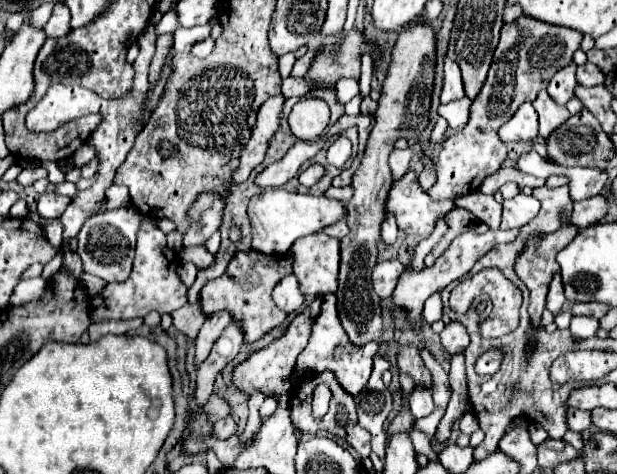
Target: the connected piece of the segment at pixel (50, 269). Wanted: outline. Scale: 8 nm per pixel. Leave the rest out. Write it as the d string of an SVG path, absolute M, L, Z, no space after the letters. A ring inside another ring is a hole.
M58 252L58 258L50 260L50 262L44 266L44 270L42 270L42 278L44 278L44 280L50 280L50 278L60 270L60 266L62 266L62 252Z

